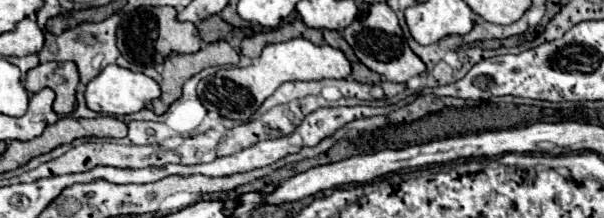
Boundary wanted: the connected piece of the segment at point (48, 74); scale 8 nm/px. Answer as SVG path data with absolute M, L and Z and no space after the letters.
M71 61L39 63L25 75L25 89L29 89L29 93L37 93L43 87L51 87L55 91L57 97L53 101L53 109L57 115L73 113L77 85L79 73Z

